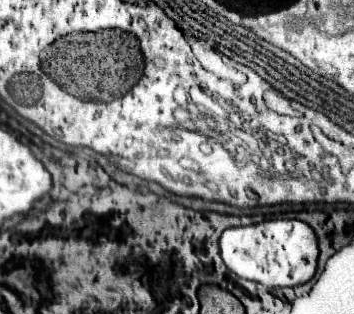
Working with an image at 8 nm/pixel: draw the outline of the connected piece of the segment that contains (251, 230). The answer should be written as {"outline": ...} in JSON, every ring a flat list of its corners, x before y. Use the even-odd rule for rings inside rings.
{"outline":[[267,220,253,226,229,228,219,238,221,258,239,278,253,280,271,288,299,286,317,272,317,236,301,220]]}

